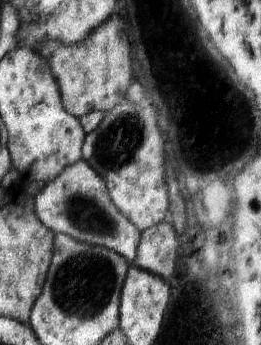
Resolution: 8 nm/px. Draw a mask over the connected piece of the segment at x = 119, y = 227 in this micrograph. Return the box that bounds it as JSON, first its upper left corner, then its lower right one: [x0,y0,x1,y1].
[32,159,142,266]

